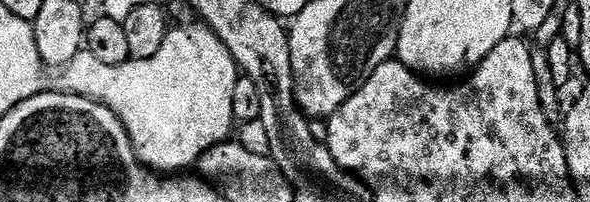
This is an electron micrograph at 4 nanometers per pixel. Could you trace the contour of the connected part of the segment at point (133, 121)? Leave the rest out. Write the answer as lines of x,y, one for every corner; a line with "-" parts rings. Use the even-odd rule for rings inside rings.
176,25
171,28
166,37
166,41
162,41
162,49
158,49
158,53
154,53
154,57
149,59
131,58
127,63
122,65
102,65
102,61
98,61
98,57
94,57
94,53
90,53
86,49
82,49
77,55
68,62
67,67
63,68
64,75
63,86
67,88
73,95
84,95
88,99
95,99
97,103
104,103
112,112
122,121
122,125
126,129
126,133
132,142
132,148
136,151
136,157
144,164
145,167
157,173
180,173
183,167
192,167
196,165
202,155
216,143
223,143
232,135
232,127
234,128
234,120
232,117
232,102
234,101
234,85
238,78
238,68
234,57
230,53
230,49
220,38
216,36
216,32
207,25
199,25
200,27
192,27
193,25

